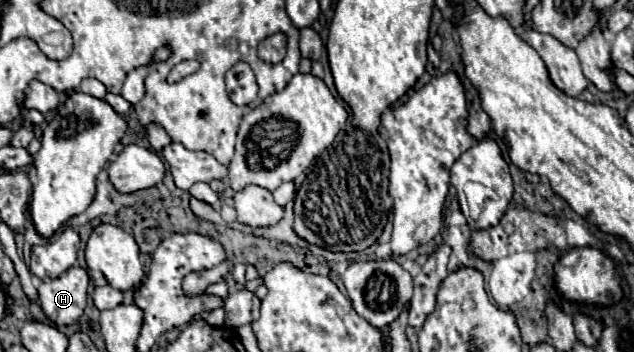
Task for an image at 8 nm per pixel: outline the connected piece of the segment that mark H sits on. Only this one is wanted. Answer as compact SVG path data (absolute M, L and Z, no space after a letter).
M70 267L58 279L42 281L38 287L40 307L52 325L72 325L84 315L88 273L82 267Z

